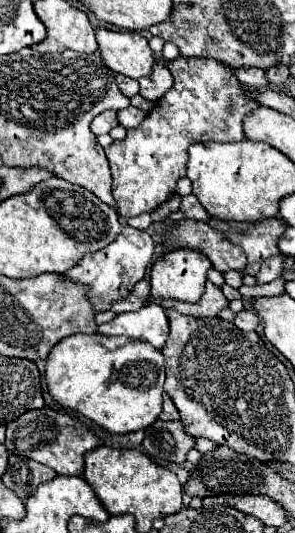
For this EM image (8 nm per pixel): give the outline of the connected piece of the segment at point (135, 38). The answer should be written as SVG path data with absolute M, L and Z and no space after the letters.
M100 27L96 31L98 49L104 63L114 71L130 79L140 79L150 75L154 57L148 41L140 33L112 31Z

